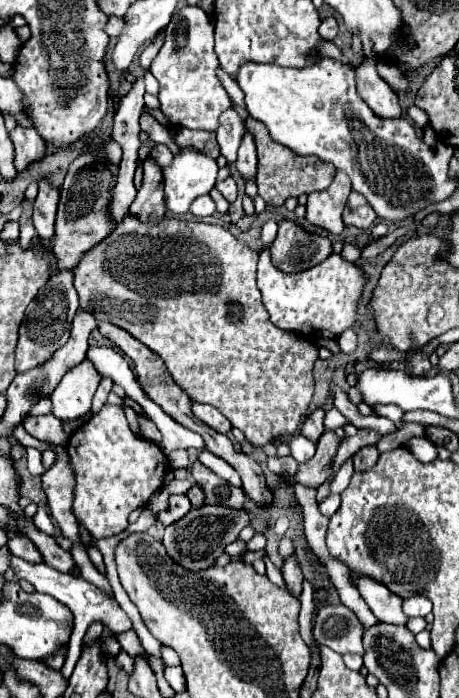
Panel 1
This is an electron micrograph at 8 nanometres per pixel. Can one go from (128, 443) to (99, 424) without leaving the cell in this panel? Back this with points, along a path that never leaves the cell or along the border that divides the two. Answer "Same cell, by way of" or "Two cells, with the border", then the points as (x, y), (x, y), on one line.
Same cell, by way of (120, 425)

